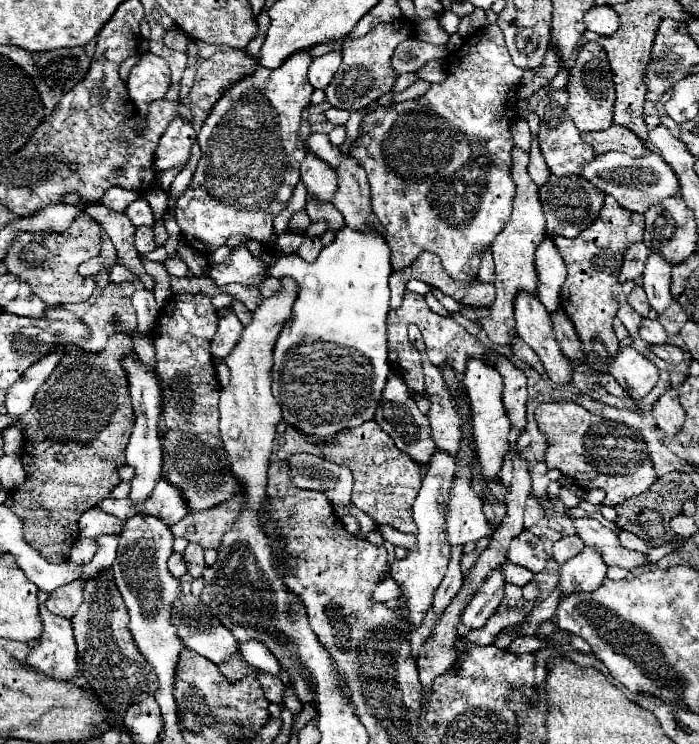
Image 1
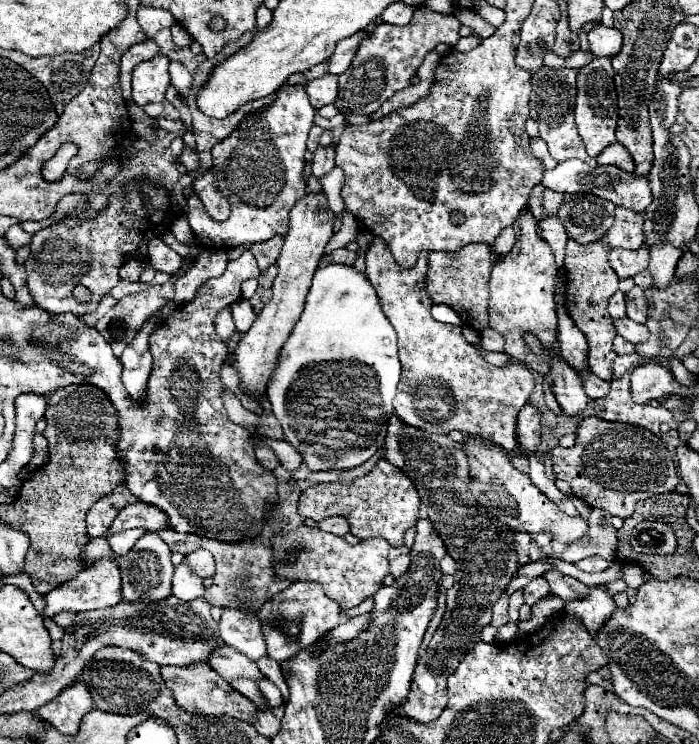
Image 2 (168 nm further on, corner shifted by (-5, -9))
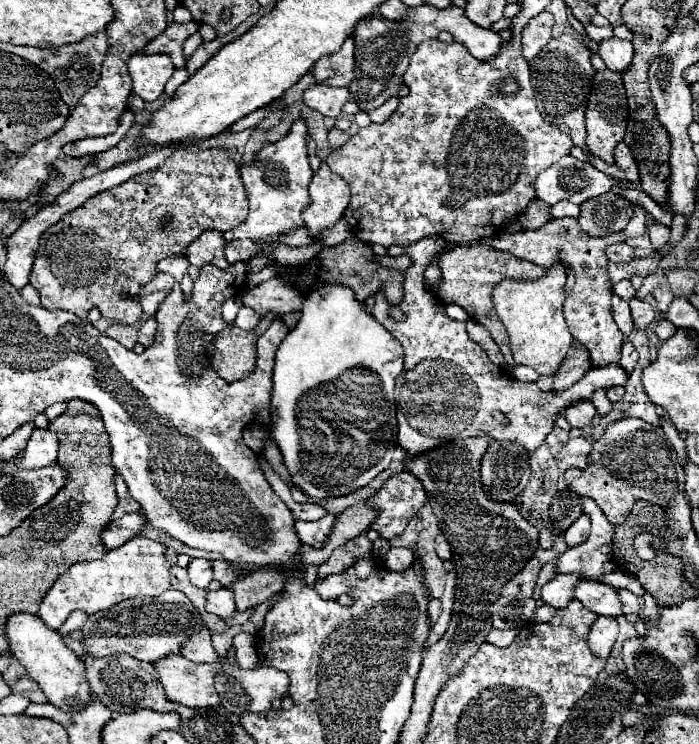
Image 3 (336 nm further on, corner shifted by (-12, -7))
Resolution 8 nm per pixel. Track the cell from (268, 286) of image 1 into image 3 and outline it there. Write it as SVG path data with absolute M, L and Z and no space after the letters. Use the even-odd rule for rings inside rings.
M268 279L252 289L246 289L246 293L242 295L242 303L246 307L252 307L260 315L268 311L286 315L302 309L302 295L300 291L278 279Z

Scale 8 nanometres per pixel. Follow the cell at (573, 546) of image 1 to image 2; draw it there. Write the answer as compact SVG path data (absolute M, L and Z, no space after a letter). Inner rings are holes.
M587 557L587 559L581 559L579 563L575 563L579 569L583 569L583 571L587 571L587 573L597 573L597 571L605 571L605 569L609 569L611 567L611 563L609 561L605 561L603 557Z

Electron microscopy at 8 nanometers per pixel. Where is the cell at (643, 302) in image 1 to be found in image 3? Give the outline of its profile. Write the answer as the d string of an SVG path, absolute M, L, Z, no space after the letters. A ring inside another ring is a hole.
M638 297L630 299L630 311L632 311L632 317L634 317L636 329L646 329L656 319L656 313L654 313L652 305L638 299Z

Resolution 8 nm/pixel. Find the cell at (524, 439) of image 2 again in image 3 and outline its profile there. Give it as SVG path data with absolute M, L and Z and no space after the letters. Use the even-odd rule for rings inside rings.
M572 347L568 351L568 357L562 361L560 369L554 375L552 393L562 393L564 389L570 389L588 369L590 369L588 351L578 351Z

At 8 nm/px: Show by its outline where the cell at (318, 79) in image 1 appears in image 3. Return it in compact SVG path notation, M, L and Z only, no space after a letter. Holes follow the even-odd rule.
M312 85L304 91L302 101L328 117L338 117L342 105L348 101L350 93L346 87L328 87L328 85Z

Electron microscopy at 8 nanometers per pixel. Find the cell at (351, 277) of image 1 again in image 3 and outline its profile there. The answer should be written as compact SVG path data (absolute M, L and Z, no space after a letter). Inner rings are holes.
M322 283L320 287L316 287L314 291L310 291L304 299L304 307L302 307L302 317L298 321L298 325L294 329L290 329L290 333L284 337L284 341L280 343L278 351L276 351L276 365L274 365L274 387L272 387L272 439L276 441L276 445L280 447L282 455L284 455L284 463L292 475L292 481L308 495L312 497L336 497L336 495L346 495L354 489L360 489L364 485L368 485L380 471L384 471L394 455L394 449L398 445L398 425L396 425L396 401L394 401L394 385L396 385L396 377L404 371L404 353L402 353L402 345L400 341L396 341L392 337L392 333L382 327L374 315L368 311L364 301L356 299L356 293L346 287L346 285L330 285L330 283Z

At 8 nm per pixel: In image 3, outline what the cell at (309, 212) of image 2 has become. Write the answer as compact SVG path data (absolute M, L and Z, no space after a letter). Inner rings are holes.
M322 163L320 171L314 173L310 183L310 203L302 211L302 219L314 243L320 239L324 229L336 225L344 217L348 201L350 189L344 179L332 173L326 163Z

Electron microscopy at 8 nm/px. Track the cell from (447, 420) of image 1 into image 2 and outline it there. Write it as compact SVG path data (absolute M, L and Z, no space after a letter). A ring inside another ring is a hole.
M467 435L469 441L465 443L465 453L469 459L471 469L471 483L469 489L477 497L477 501L491 511L497 519L507 523L515 531L525 533L539 533L539 531L551 531L553 537L561 543L573 543L581 539L587 533L587 521L581 517L569 517L557 509L553 501L549 501L529 479L529 475L517 471L509 459L503 447L491 443L489 439L483 439L479 435Z

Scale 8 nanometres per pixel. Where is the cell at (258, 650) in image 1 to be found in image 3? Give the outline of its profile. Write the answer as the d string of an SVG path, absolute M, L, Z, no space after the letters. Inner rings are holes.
M220 589L216 593L208 593L206 597L206 611L214 613L222 619L230 619L236 613L236 605L234 605L234 593L228 589Z

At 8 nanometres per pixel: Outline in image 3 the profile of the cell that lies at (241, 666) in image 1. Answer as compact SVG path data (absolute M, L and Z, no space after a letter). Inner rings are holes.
M204 627L200 633L194 633L188 639L188 645L184 645L182 655L190 661L198 661L198 663L216 663L220 661L220 655L216 653L216 649L212 647L212 639L210 639L210 631Z

